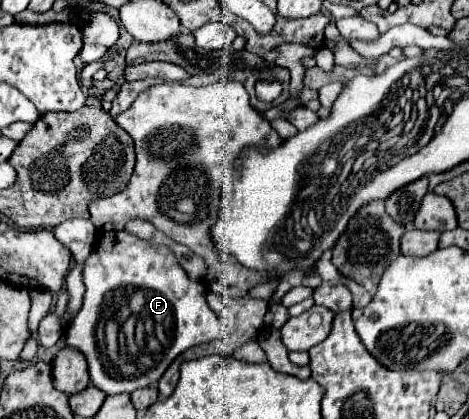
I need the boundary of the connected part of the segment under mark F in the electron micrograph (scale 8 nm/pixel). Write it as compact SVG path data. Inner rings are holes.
M127 231L101 233L93 253L85 261L83 277L87 287L85 301L81 311L69 323L65 341L69 347L79 349L85 355L91 383L97 389L103 389L107 395L131 393L141 387L157 385L165 369L179 353L193 345L209 343L219 333L219 319L205 301L205 287L189 279L189 275L177 263L173 251L167 247L145 243ZM121 301L125 301L131 315L145 325L145 341L141 353L137 355L139 367L131 379L111 375L111 367L105 365L105 357L101 353L105 347L97 337L99 325L113 319L115 313L121 311Z

